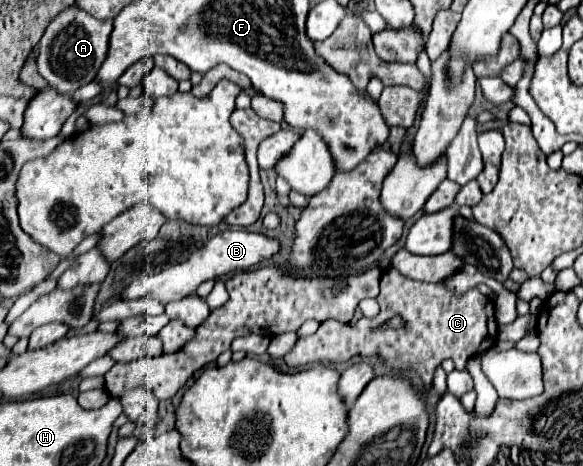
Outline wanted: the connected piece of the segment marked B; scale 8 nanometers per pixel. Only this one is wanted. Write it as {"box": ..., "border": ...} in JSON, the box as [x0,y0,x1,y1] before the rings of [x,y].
{"box":[121,230,281,304],"border":[[[225,230],[225,232],[209,238],[205,242],[205,246],[201,246],[201,250],[195,250],[185,262],[169,266],[163,272],[155,274],[148,275],[145,271],[139,273],[127,286],[127,290],[121,294],[121,298],[133,300],[133,298],[149,296],[149,298],[155,298],[165,304],[173,302],[173,300],[183,300],[183,298],[195,294],[199,284],[203,284],[207,280],[221,280],[223,276],[227,276],[231,272],[249,272],[249,270],[259,268],[265,260],[271,260],[279,252],[279,248],[281,248],[279,240],[259,234],[259,232]]]}

